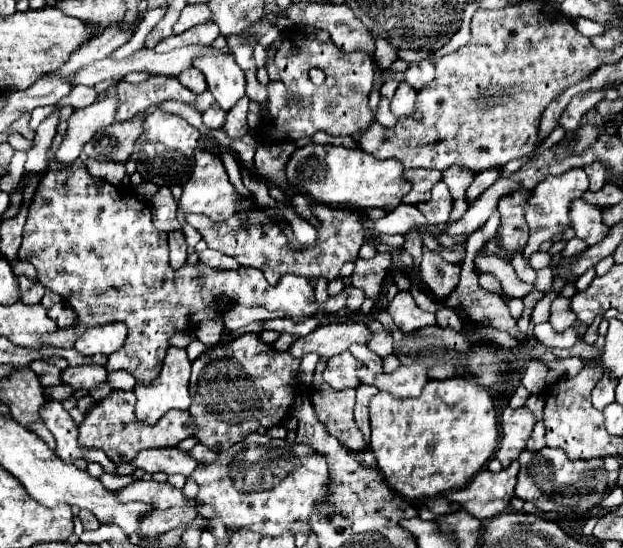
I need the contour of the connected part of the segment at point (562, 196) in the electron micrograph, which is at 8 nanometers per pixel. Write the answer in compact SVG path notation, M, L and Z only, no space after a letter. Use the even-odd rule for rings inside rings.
M573 168L561 176L549 176L537 188L531 190L529 198L529 210L525 210L525 220L529 224L529 244L523 250L523 256L529 258L539 250L539 244L545 240L551 240L555 234L569 228L569 204L577 198L581 198L589 190L589 180L583 168Z

